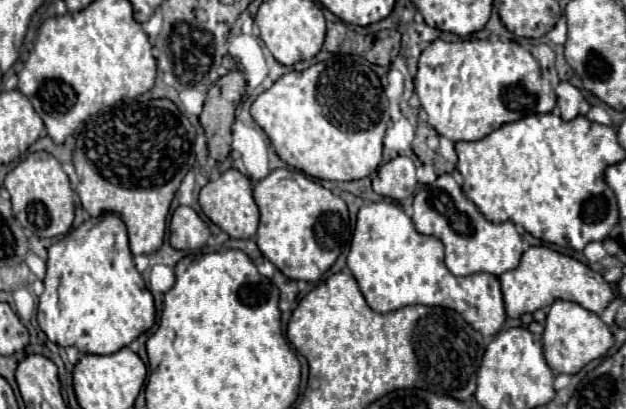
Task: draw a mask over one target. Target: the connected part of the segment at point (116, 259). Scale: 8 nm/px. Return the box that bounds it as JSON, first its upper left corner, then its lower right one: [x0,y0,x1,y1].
[38,214,154,354]

